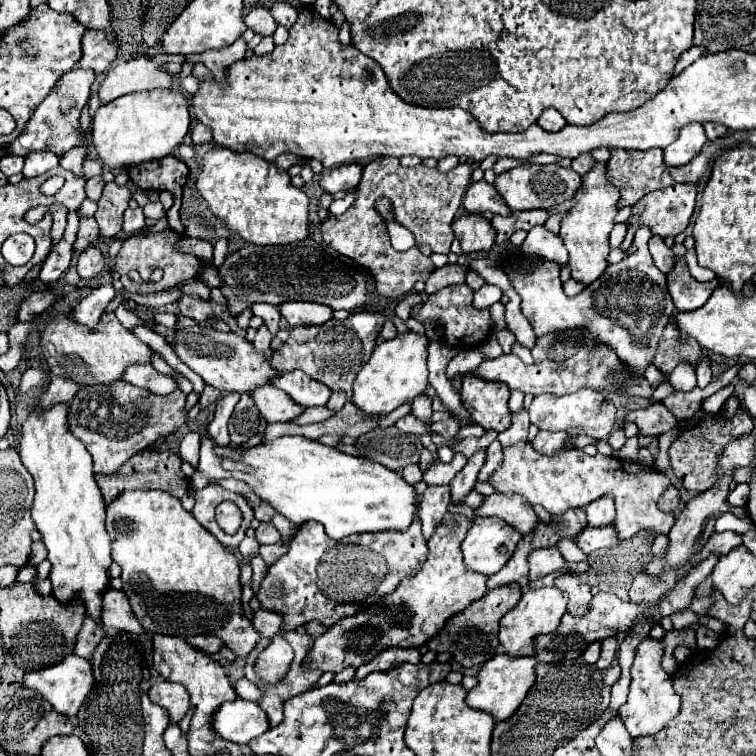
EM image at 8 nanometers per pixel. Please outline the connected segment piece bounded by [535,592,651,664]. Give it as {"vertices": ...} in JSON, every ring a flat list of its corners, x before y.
{"vertices":[[599,592,591,598,589,602,589,610,581,616,575,614,565,614,561,618,559,628,553,634,541,634,535,640,535,658,547,664,553,662,563,662,563,660,575,660,579,658,589,644,585,642,601,642,609,636,617,636,619,632,625,632,639,616,651,616,651,612,639,604,633,602,623,602,619,600,615,594,607,594,607,592]]}

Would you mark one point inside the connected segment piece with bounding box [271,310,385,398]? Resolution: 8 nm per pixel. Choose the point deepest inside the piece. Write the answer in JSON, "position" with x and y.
{"position":[333,353]}

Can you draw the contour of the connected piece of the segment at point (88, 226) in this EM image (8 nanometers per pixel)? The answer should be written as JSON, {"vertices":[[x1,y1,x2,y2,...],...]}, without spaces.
{"vertices":[[81,216,79,222,79,232,77,232,77,240,73,244,73,250,85,250,87,246,95,244,99,240,99,228,93,216]]}

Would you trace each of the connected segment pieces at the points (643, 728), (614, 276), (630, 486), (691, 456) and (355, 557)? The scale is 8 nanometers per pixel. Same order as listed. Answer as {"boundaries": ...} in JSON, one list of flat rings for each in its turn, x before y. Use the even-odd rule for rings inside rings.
{"boundaries":[[[645,638,637,646,637,654,631,666,631,686,629,686,629,700,619,708,619,716,625,720,625,726,633,738,655,734,657,730,665,728,675,714,679,714,681,698,675,694,671,686,671,676,663,670,661,658,663,658,665,646,661,640]],[[639,228,633,240,639,250,635,254,627,254,627,258,623,258,619,264,607,266,601,278,573,298,563,292,559,266,555,266,555,262,541,262,525,268,517,266,519,256,513,252,513,258,503,262,503,272,509,276,515,292,521,296,521,312,531,322,537,336,583,326,611,346,633,374,643,376,645,368,653,362,661,332,675,310,667,290,667,276,653,264,647,250,649,236,651,234,647,234,647,230]],[[517,442,503,448,503,464,489,476,489,484,503,494,523,494,529,504,541,504,549,514,563,514,569,508,583,508,593,498,603,494,615,496,617,506,617,530,619,538,631,538,641,530,653,530,667,534,673,526,673,514,665,514,657,508,659,496,669,486,669,478,655,468,639,462,625,462,607,458,603,454,589,456,583,450,559,450,553,456,545,456,533,450,531,442]],[[739,406,731,418,727,418,727,416,721,416,717,420,705,418,699,426,681,432,681,436,677,436,669,448,671,468,673,468,675,476,679,478,681,486,691,492,707,490,711,486,711,482,715,482,715,458,719,456,719,450,723,450,723,446,727,446,727,442,731,442,731,438,743,436,751,430,753,430,753,420,751,420,749,412]],[[419,516,413,518,405,532,365,532,347,536,341,542,327,538,319,522,305,522,289,542,289,552,269,566,269,572,257,590,257,598,261,608,283,616,283,630,295,630,315,618,325,628,331,628,337,620,377,604,385,594,395,590,403,578,417,574,425,564,425,558,427,540,421,534],[275,580,283,582,283,592,279,596,267,592,269,584]]]}

